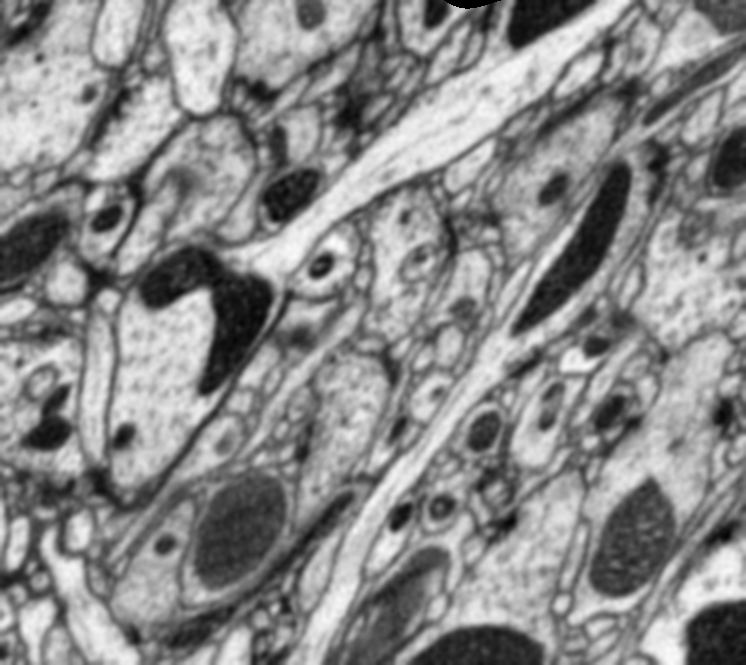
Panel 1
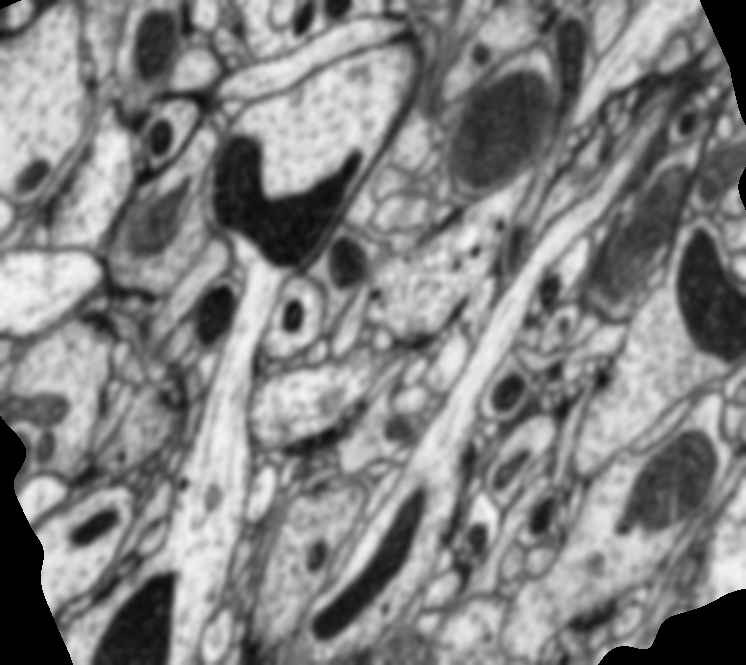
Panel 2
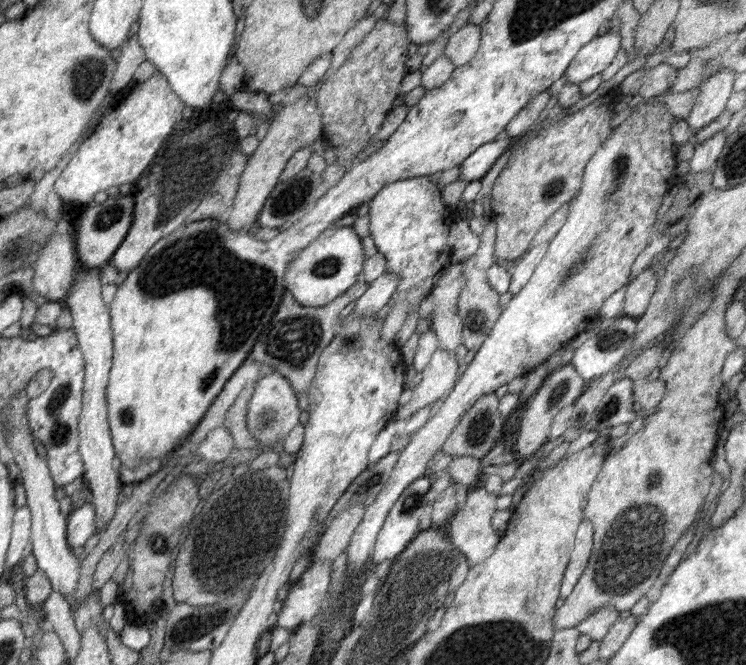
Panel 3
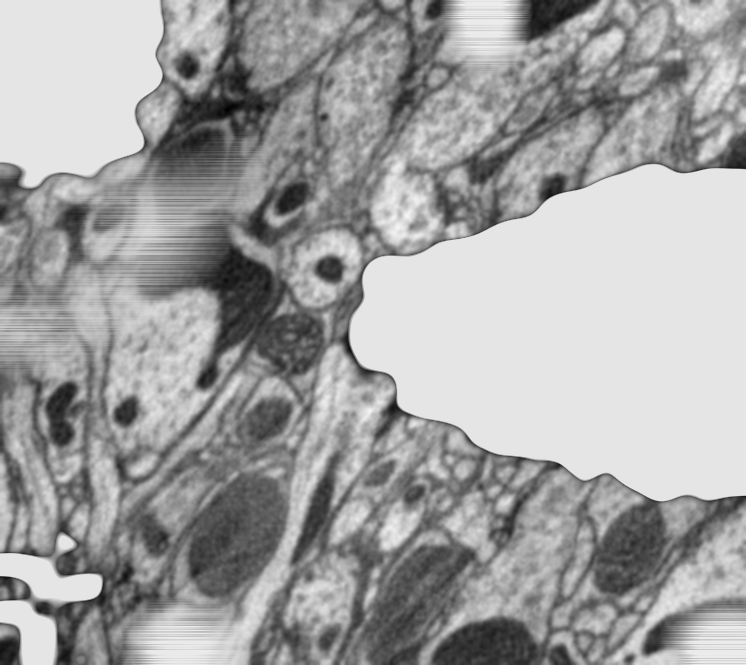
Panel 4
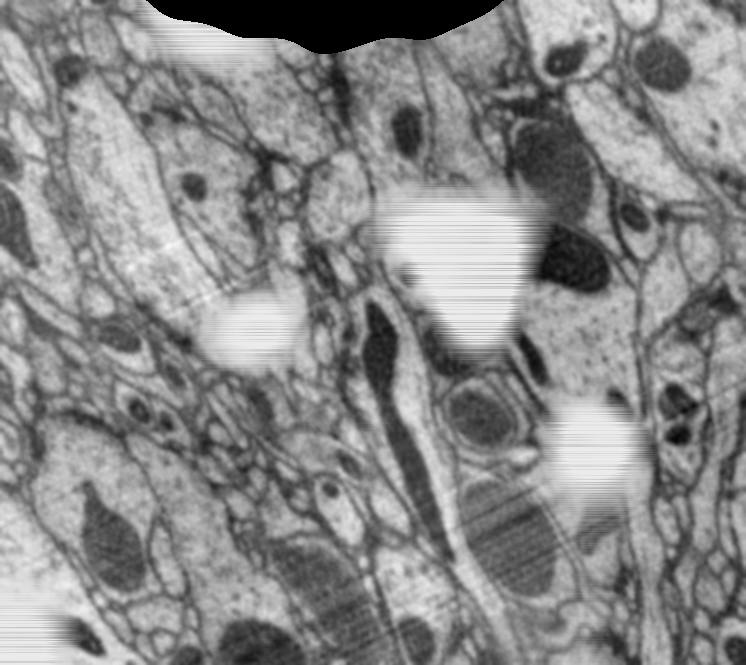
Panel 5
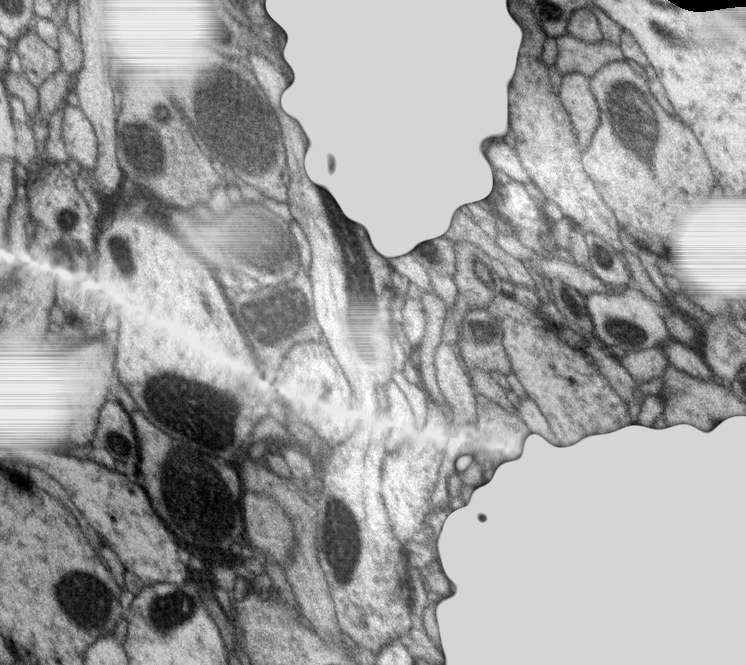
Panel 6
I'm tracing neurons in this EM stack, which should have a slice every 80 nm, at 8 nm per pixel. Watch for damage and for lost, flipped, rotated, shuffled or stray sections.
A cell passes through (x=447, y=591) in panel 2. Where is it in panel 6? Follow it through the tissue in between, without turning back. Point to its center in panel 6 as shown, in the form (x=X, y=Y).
(x=645, y=363)

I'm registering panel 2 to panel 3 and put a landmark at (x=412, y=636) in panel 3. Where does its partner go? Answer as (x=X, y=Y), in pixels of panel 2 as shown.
(x=666, y=245)

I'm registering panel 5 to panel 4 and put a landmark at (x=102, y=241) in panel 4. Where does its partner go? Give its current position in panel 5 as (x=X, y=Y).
(x=643, y=241)

